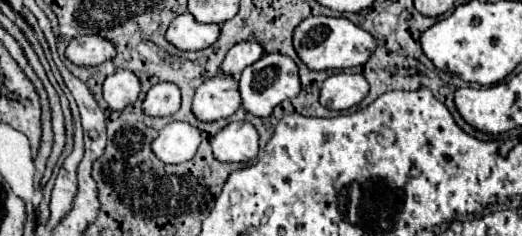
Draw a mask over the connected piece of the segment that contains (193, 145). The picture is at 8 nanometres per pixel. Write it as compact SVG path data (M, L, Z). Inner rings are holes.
M174 121L158 133L158 137L152 143L152 151L162 163L178 165L194 157L200 141L200 129L192 127L190 123Z

